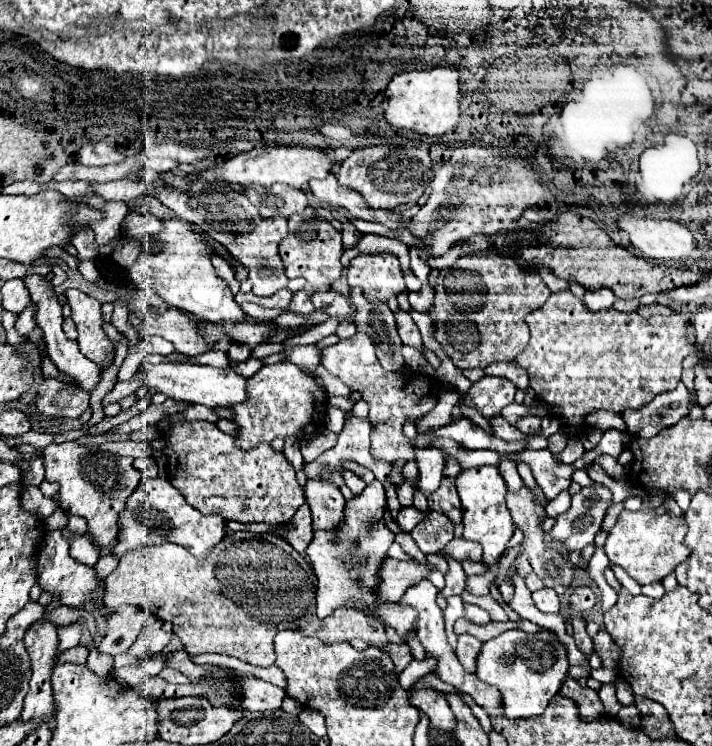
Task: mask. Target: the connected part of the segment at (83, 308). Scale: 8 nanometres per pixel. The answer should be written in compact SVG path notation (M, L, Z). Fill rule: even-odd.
M75 288L67 290L65 296L67 304L71 306L71 318L79 332L79 350L103 368L103 360L107 352L115 350L115 342L111 342L101 328L101 304Z

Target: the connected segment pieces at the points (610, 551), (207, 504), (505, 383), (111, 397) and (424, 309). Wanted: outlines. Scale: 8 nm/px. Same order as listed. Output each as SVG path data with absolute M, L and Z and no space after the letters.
M623 510L617 524L607 534L605 552L613 564L627 570L627 574L639 584L649 584L655 580L659 582L689 556L691 550L683 544L685 532L687 528L683 524L683 518L669 518L665 514L651 516L645 510Z
M182 420L171 424L167 434L167 474L171 484L185 496L185 500L203 514L219 514L225 520L237 522L265 522L283 524L293 518L295 510L305 502L303 490L295 480L295 470L283 454L275 452L269 444L261 444L255 450L239 450L233 438L221 432L215 424L204 420Z
M483 376L481 380L473 382L465 394L459 396L459 402L455 404L455 408L451 412L453 422L465 418L463 406L479 410L483 414L483 418L487 422L491 422L493 416L501 414L501 410L505 406L515 402L515 392L517 392L517 386L511 380L497 378L497 376Z
M137 378L137 380L127 380L127 382L117 382L115 384L115 388L103 398L103 408L107 406L107 404L111 404L111 402L119 402L119 400L123 400L125 396L129 396L129 394L133 394L133 392L137 392L139 388L141 388L141 384L143 384L143 378Z
M423 284L423 288L419 292L411 292L409 294L409 302L411 302L411 308L421 312L421 314L431 314L431 304L433 304L433 298L435 298L435 292L433 288L427 284Z

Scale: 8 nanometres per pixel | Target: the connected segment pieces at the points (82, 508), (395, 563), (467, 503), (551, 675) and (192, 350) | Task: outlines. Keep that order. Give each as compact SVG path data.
M63 442L49 444L47 448L43 448L43 464L45 480L57 482L61 486L61 508L67 514L83 516L87 520L89 536L101 550L113 548L119 536L119 514L125 510L127 498L143 480L141 472L133 466L133 458L103 452L97 448L85 448L77 442Z
M387 558L383 568L379 568L379 586L375 588L375 596L381 602L399 602L405 590L423 578L427 578L423 564Z
M479 466L463 470L457 478L457 492L463 506L463 538L471 542L479 542L483 546L483 564L495 566L499 558L505 554L507 544L513 536L515 524L505 506L505 482L499 474L497 466Z
M507 630L481 646L475 674L479 680L499 688L501 710L507 718L529 718L543 714L547 702L559 692L567 678L567 670L567 650L555 636L549 632L527 634L523 630Z
M169 308L163 314L155 314L149 320L145 320L141 328L141 338L149 334L159 334L165 340L175 344L177 352L189 354L189 356L199 356L205 354L211 346L205 340L203 324L197 322L193 316L187 312Z

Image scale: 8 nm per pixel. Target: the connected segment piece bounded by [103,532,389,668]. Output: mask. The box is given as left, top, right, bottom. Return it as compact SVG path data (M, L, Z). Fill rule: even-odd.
M233 532L219 542L219 546L205 560L197 560L183 546L165 542L159 546L139 546L139 550L127 552L119 566L105 578L105 606L115 610L123 604L133 604L143 608L147 614L153 614L161 620L173 624L173 634L179 636L189 656L199 656L205 652L217 652L235 656L253 666L273 666L273 638L283 630L299 630L305 636L319 638L321 642L347 642L361 638L371 646L389 644L385 628L375 618L351 608L339 606L327 618L317 618L315 614L315 584L313 584L311 564L283 538L273 534L255 534L255 532Z

